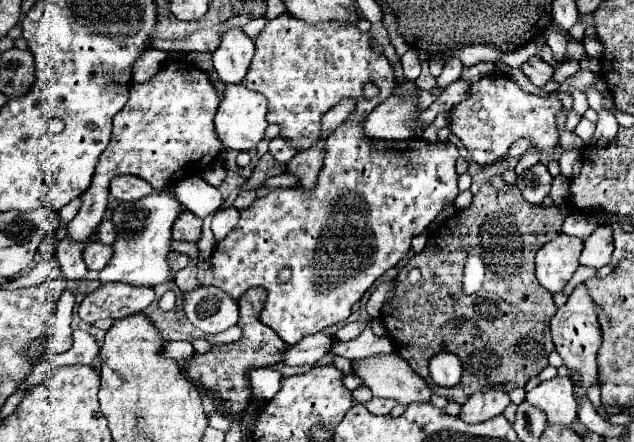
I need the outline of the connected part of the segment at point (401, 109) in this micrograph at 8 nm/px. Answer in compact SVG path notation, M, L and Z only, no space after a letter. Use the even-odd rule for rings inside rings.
M400 95L388 97L378 109L374 109L362 123L362 131L370 139L402 141L410 139L420 111L416 109L416 95L402 99Z

